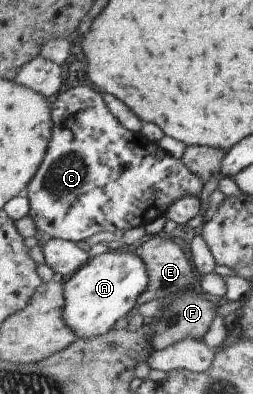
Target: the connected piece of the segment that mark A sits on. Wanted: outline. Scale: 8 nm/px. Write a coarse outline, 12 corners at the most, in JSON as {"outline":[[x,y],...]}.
{"outline":[[135,249],[91,258],[65,285],[78,339],[136,311],[150,272]]}

